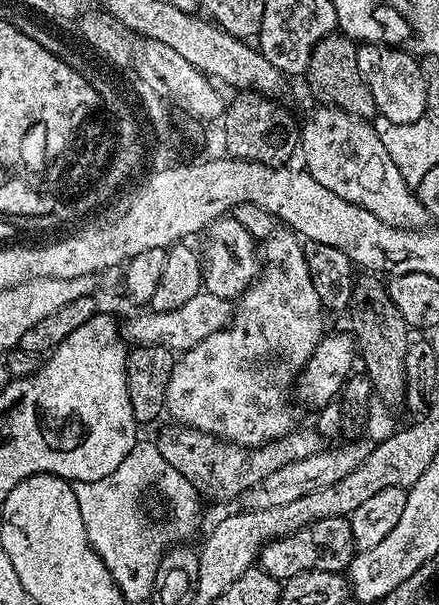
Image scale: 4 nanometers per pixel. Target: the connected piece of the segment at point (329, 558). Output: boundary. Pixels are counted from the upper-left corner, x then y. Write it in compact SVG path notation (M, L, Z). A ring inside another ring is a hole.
M329 517L305 525L286 537L278 537L262 546L257 564L268 576L274 577L279 583L286 581L292 575L304 571L328 571L342 573L349 570L350 561L355 555L354 540L350 530L350 522L344 517Z

